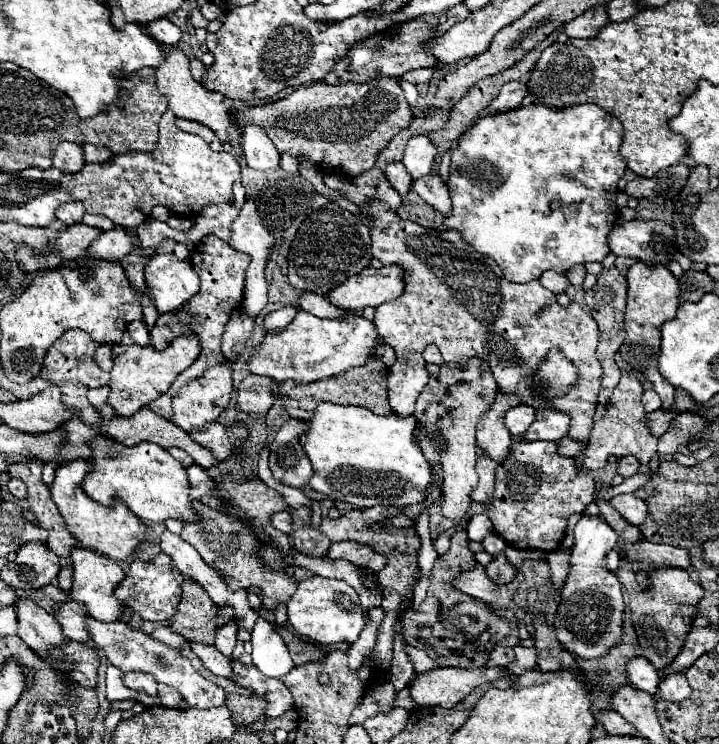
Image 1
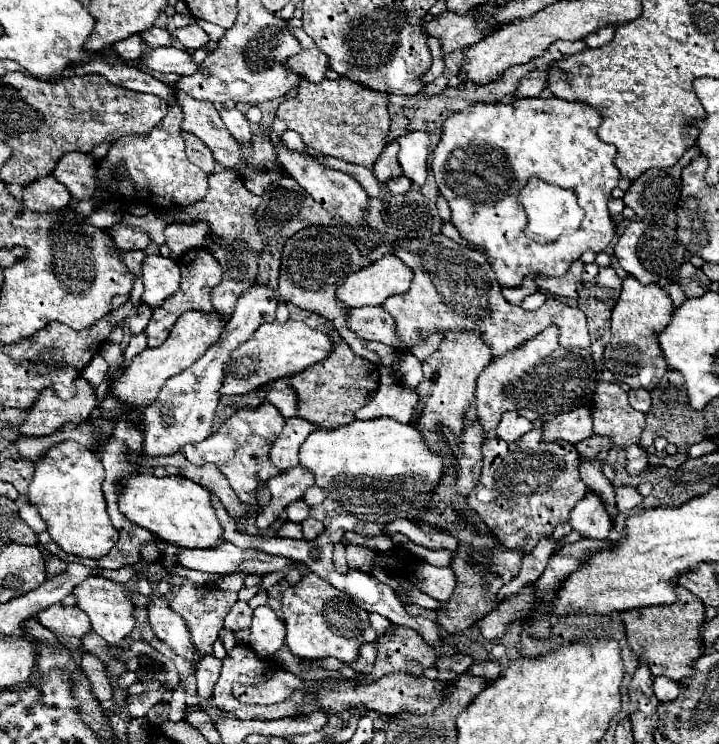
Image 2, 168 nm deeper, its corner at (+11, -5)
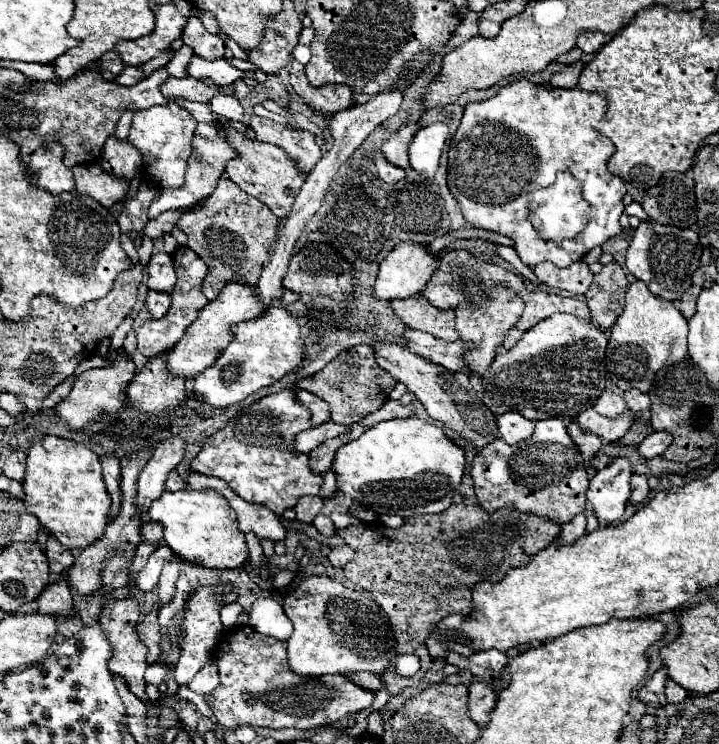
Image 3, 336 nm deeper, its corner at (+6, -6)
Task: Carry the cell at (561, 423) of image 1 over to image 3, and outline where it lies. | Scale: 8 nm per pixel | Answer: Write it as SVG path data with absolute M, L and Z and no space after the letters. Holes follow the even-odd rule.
M590 408L578 416L578 424L580 428L598 434L604 442L616 442L630 430L630 426L634 424L634 416L622 414L616 418L606 418L594 412L594 408Z

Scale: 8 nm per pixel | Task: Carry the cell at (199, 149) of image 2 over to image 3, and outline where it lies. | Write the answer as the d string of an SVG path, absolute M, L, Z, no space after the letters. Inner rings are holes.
M198 124L196 128L196 136L194 136L194 146L192 146L192 156L188 160L188 168L186 168L186 182L182 188L162 188L160 194L154 198L152 206L150 206L150 218L156 218L158 214L166 212L166 210L174 210L174 208L188 208L200 200L204 200L206 196L210 196L210 192L214 192L216 182L220 180L222 172L226 170L226 164L230 160L238 158L238 154L234 152L234 148L228 144L228 140L224 136L218 134L218 130L210 124Z

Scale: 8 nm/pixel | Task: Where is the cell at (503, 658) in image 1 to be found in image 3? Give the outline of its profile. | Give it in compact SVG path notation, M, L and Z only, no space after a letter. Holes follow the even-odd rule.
M474 680L468 690L470 690L470 696L468 696L470 718L482 728L482 724L486 724L486 716L488 716L490 708L494 708L496 694L488 684L478 682L478 680Z

